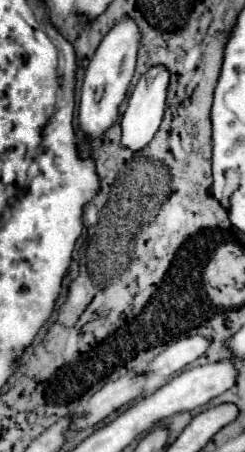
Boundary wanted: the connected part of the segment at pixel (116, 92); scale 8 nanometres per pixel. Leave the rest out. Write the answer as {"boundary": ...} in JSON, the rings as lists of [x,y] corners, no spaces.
{"boundary":[[[123,17],[123,21],[115,23],[109,29],[109,33],[99,43],[95,55],[91,57],[89,67],[85,71],[79,103],[79,125],[89,137],[99,137],[113,125],[119,105],[123,103],[127,87],[133,79],[137,51],[139,51],[139,27],[135,25],[135,21],[131,21],[131,17]]]}

